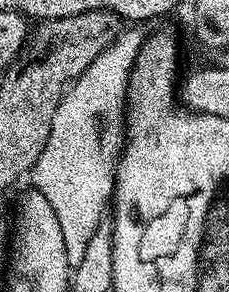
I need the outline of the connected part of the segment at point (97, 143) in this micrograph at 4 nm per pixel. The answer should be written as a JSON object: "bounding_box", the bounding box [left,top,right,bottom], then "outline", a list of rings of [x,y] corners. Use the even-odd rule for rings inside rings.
{"bounding_box":[31,28,146,267],"outline":[[[141,28],[122,29],[115,41],[83,72],[73,79],[73,85],[65,91],[59,108],[55,108],[55,120],[51,120],[51,136],[43,144],[43,152],[31,171],[32,185],[55,208],[59,216],[59,228],[63,231],[63,248],[67,248],[70,267],[83,260],[83,252],[91,241],[95,228],[106,217],[113,197],[115,177],[115,154],[105,143],[104,126],[118,125],[124,119],[125,103],[129,92],[129,77],[139,48],[146,40],[146,31]]]}

